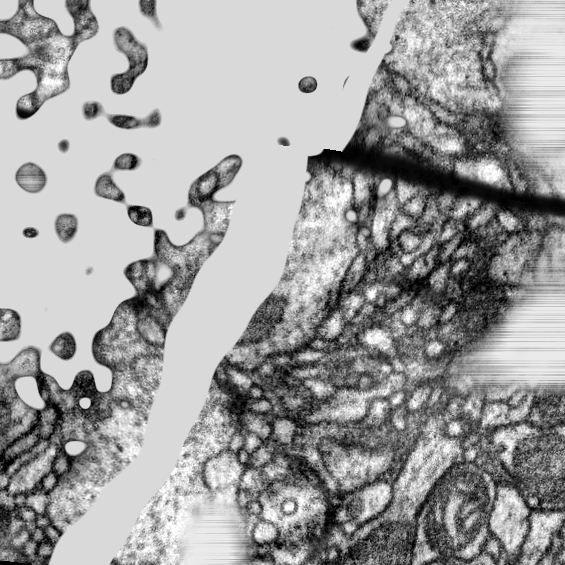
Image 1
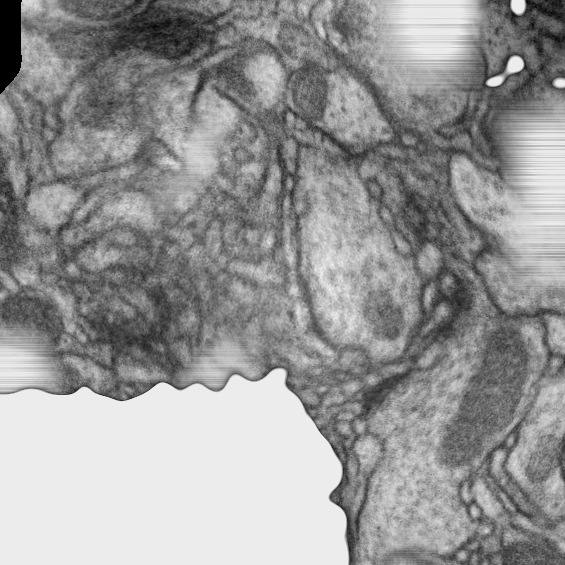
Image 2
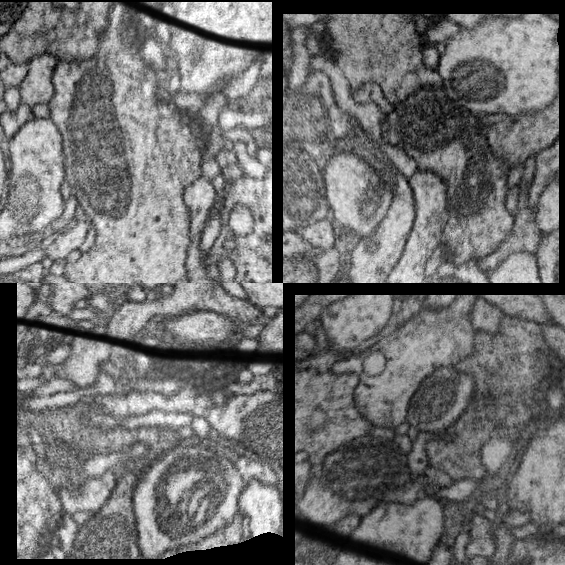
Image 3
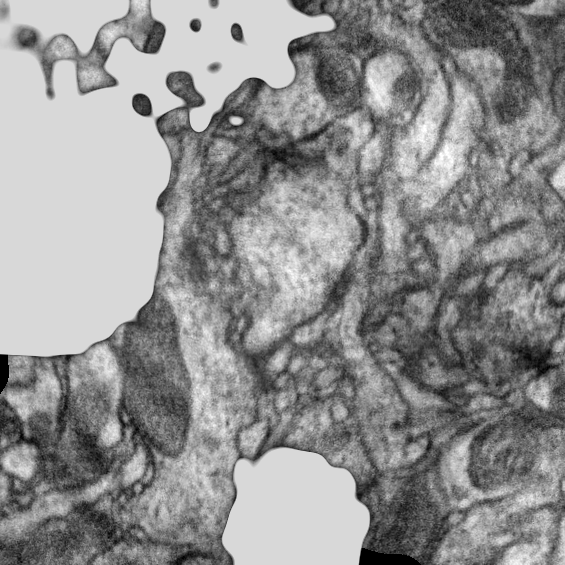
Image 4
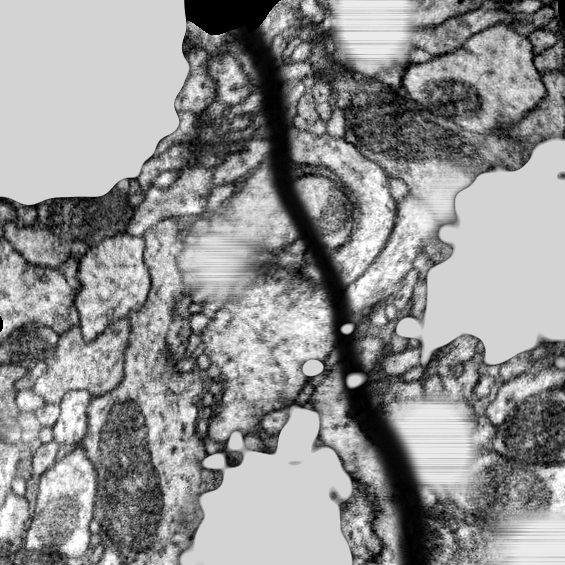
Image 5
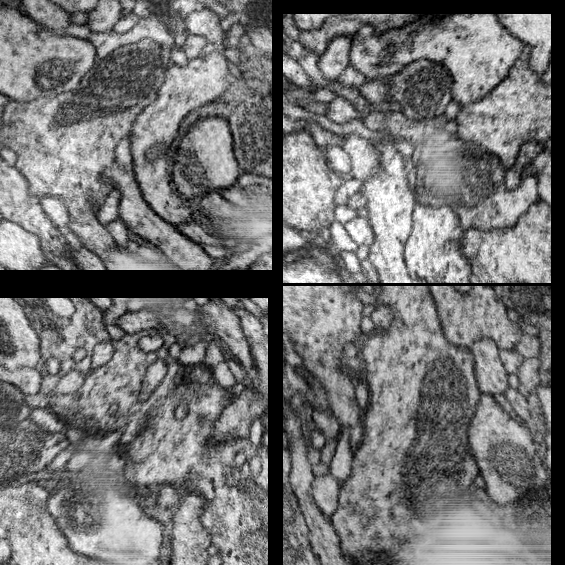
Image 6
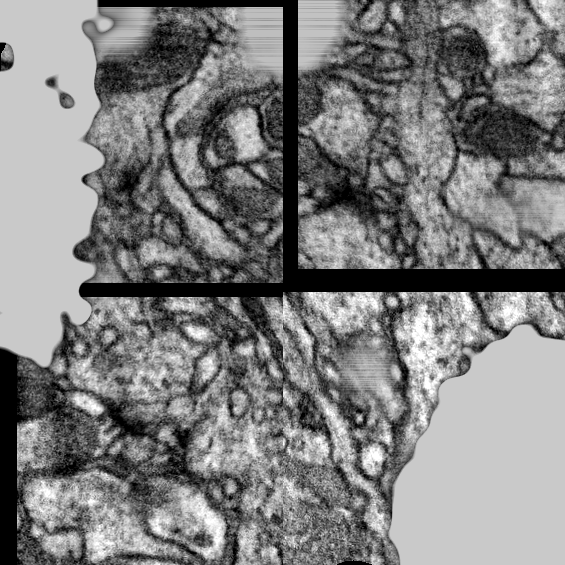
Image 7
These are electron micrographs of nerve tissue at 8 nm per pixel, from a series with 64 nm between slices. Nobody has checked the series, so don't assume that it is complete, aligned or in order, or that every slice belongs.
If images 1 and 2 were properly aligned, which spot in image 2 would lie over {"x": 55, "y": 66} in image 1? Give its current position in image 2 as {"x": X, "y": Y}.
{"x": 528, "y": 33}

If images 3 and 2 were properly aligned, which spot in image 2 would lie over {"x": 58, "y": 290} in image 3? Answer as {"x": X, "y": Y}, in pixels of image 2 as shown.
{"x": 273, "y": 217}

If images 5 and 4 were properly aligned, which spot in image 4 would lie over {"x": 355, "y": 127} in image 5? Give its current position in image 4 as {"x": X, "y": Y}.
{"x": 430, "y": 11}

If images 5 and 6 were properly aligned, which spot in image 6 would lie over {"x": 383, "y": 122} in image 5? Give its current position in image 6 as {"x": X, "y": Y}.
{"x": 122, "y": 79}

